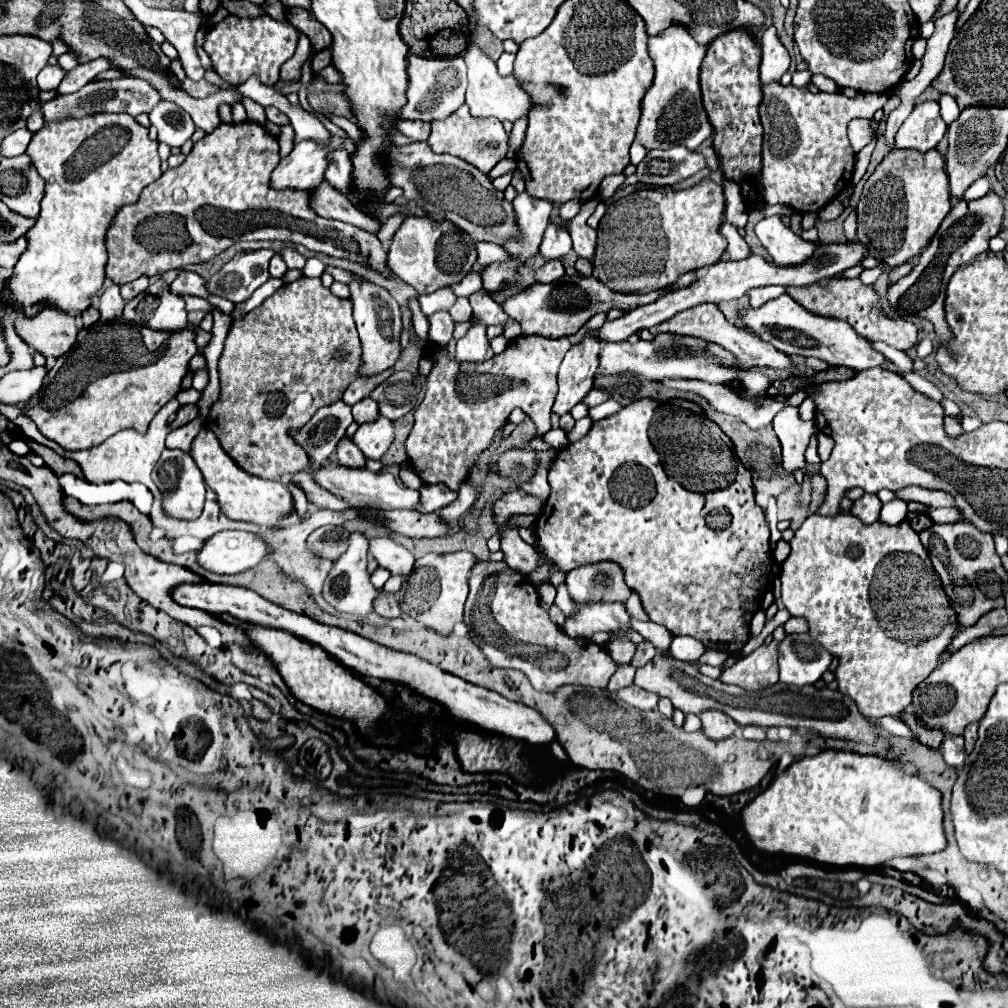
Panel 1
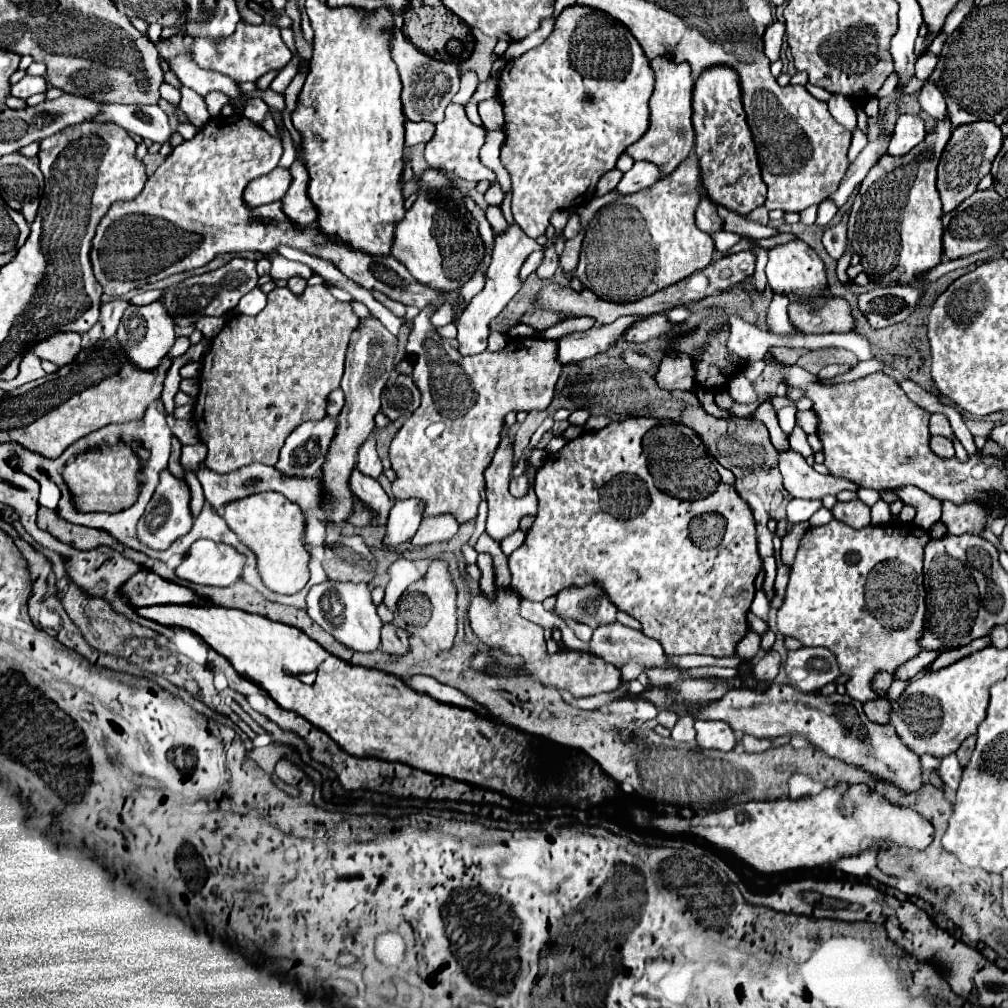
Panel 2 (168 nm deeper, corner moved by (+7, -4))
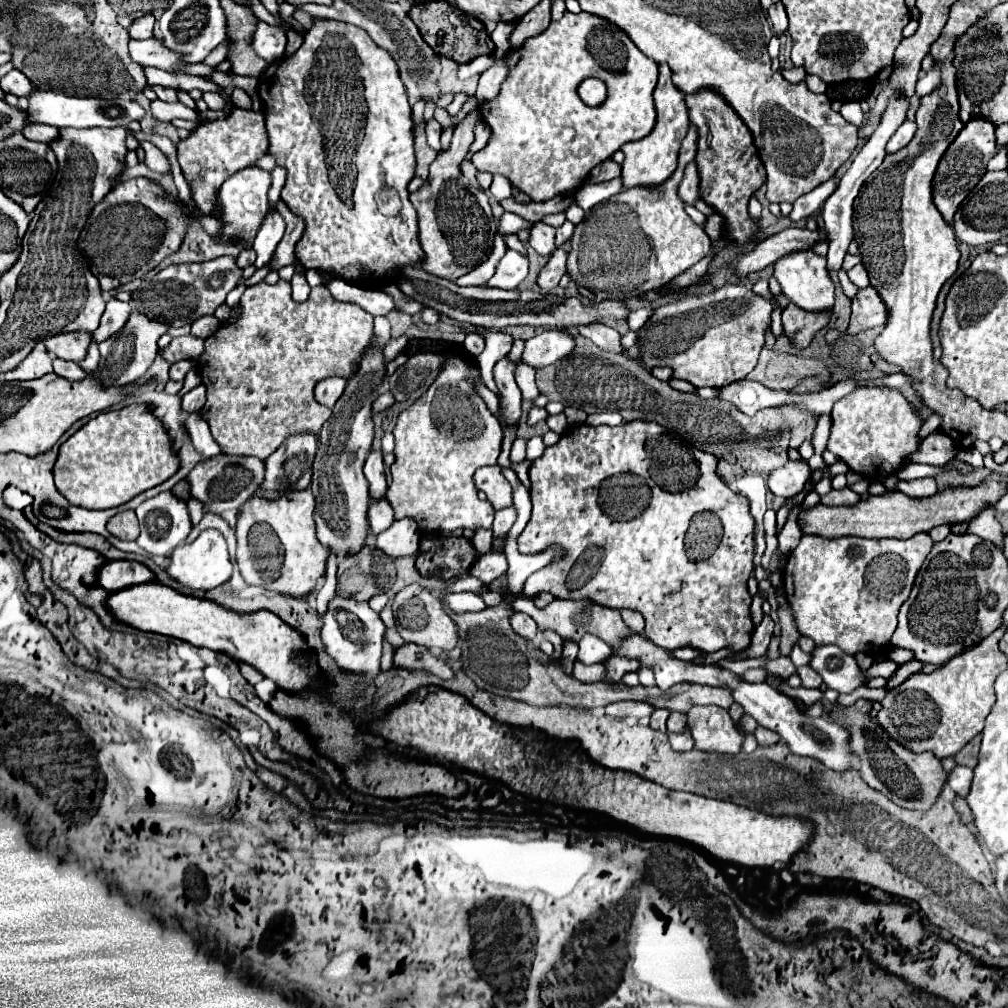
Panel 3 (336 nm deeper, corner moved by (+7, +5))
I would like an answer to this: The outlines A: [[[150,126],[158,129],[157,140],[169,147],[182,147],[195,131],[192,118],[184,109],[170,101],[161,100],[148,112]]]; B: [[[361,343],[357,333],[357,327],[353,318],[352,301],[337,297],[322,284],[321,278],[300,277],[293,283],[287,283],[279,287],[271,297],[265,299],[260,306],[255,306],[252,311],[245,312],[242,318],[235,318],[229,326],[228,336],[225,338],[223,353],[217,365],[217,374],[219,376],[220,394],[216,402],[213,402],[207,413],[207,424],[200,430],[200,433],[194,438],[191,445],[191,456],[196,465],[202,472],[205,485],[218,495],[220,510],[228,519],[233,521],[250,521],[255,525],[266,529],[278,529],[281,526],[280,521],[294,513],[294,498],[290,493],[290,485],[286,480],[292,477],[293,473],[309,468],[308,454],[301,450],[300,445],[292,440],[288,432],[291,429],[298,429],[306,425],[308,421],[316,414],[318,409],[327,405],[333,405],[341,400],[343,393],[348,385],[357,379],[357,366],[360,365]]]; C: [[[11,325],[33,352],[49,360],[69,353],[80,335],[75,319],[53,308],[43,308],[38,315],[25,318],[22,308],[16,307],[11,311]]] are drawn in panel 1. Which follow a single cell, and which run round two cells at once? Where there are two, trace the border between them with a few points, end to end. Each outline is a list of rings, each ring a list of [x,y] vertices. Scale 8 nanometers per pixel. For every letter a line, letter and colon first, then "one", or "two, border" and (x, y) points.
A: one
B: two, border (205, 427), (215, 434), (221, 448), (245, 472), (269, 480), (282, 481)
C: one

